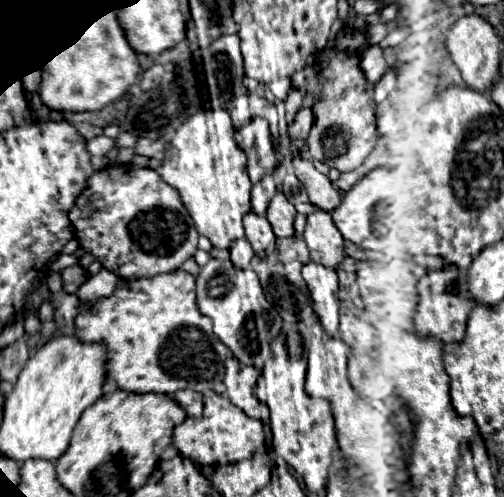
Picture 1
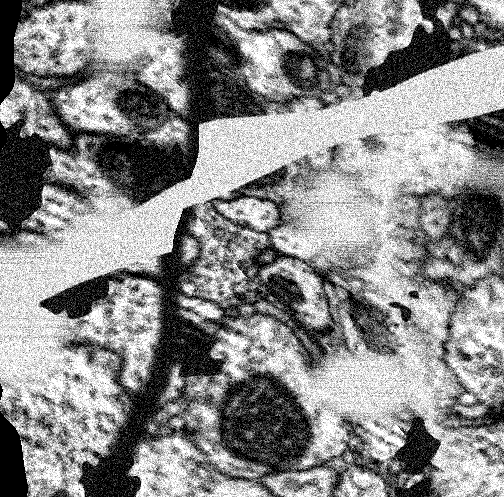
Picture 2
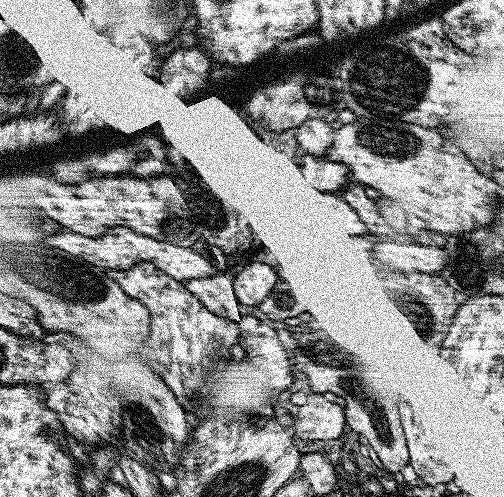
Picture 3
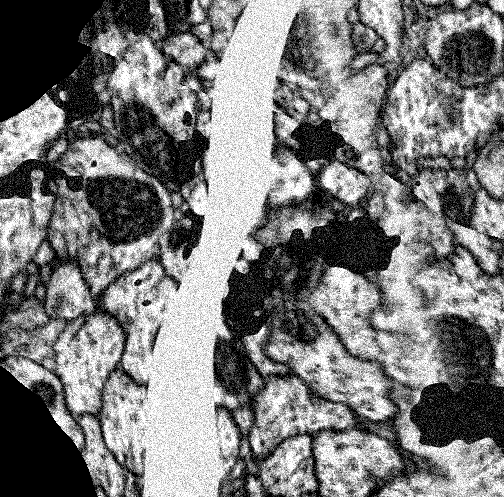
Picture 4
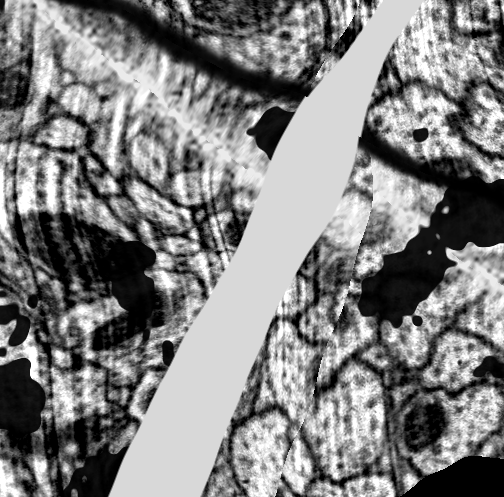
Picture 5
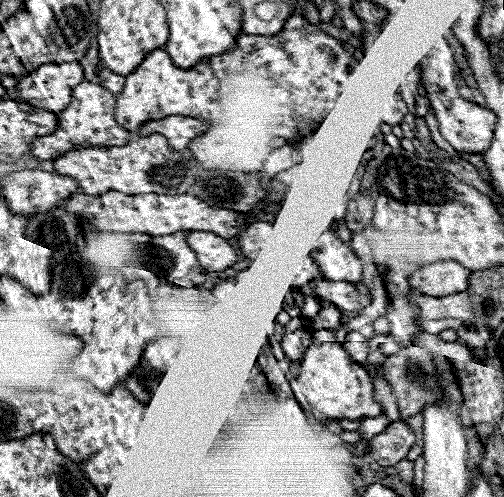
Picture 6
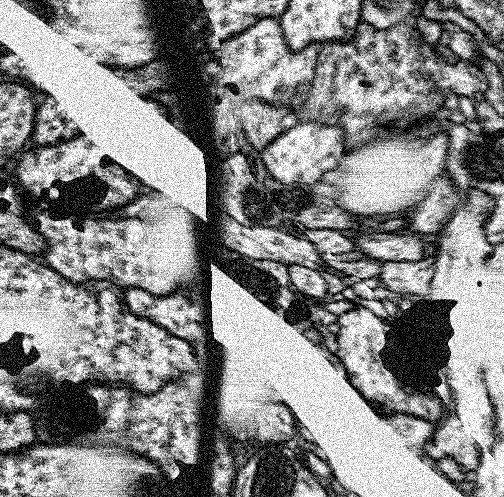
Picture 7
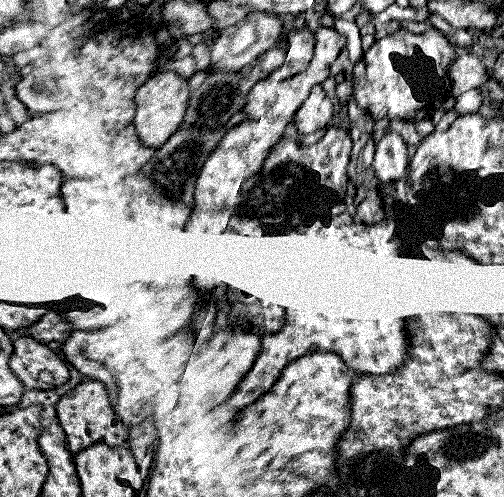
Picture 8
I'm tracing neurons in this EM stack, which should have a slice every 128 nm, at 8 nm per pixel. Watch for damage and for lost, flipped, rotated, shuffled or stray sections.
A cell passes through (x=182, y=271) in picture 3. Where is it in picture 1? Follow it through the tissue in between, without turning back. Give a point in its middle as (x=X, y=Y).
(x=326, y=374)

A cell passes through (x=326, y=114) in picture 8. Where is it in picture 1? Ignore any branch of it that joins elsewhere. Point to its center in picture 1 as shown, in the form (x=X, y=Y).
(x=319, y=278)

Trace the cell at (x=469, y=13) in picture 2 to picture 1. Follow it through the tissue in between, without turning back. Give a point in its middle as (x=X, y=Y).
(x=99, y=146)

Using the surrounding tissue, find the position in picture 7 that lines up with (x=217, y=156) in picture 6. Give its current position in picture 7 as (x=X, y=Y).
(x=271, y=160)

